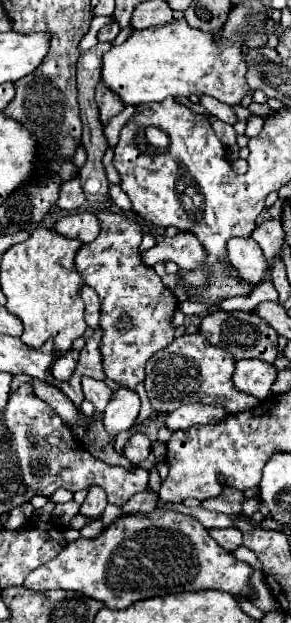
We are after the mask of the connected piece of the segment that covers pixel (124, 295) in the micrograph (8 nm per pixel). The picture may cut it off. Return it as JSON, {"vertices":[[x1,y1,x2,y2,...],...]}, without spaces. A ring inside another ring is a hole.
{"vertices":[[100,212,96,216,102,226,100,236,80,248,80,252,76,254,76,270,82,274,86,284,100,294,100,326,104,328,100,350,104,372,110,380,134,390,136,384,144,382,144,366,148,358,174,340,172,316,178,304,176,296,162,284,158,274,142,264,138,250,143,237,140,224,126,218,124,214],[122,316,132,318,130,330,118,328,118,320]]}

